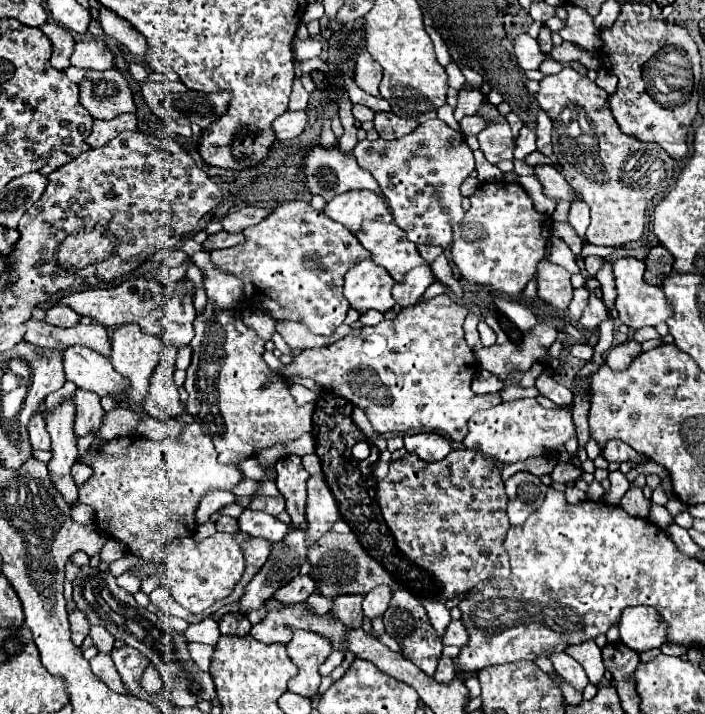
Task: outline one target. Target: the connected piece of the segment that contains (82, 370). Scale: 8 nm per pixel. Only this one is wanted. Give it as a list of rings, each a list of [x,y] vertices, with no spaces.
[[[78,345],[64,351],[64,373],[66,379],[76,383],[78,389],[92,391],[98,397],[110,395],[118,401],[128,389],[128,381],[112,369],[112,363],[106,357]]]

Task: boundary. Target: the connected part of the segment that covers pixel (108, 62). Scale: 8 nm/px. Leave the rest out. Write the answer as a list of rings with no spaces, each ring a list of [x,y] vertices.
[[[84,39],[84,41],[76,43],[74,53],[70,57],[70,63],[74,67],[82,67],[82,69],[104,71],[104,69],[114,67],[114,53],[106,47],[104,41]]]

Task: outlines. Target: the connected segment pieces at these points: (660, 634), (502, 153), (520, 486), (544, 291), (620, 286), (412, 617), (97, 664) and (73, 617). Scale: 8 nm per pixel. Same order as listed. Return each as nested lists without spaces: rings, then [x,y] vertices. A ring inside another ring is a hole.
[[[654,607],[624,609],[618,627],[622,643],[638,653],[652,647],[662,647],[668,641],[668,625]]]
[[[482,103],[478,109],[478,115],[482,119],[486,119],[486,129],[482,129],[478,133],[478,143],[480,143],[480,151],[484,153],[484,157],[496,165],[502,159],[514,159],[514,137],[510,131],[510,125],[506,121],[506,117],[502,117],[498,113],[498,109],[490,103]]]
[[[516,473],[514,477],[510,477],[506,481],[506,495],[508,495],[508,517],[512,525],[522,525],[530,513],[534,513],[538,509],[538,499],[540,503],[544,501],[544,493],[548,491],[548,487],[532,473]]]
[[[542,259],[536,267],[536,283],[538,283],[538,297],[552,307],[564,311],[568,307],[568,301],[572,299],[572,285],[570,285],[570,273],[552,263],[550,259]]]
[[[620,257],[618,261],[614,261],[614,281],[616,281],[616,293],[618,293],[616,311],[618,311],[620,321],[624,325],[628,325],[630,329],[642,329],[646,325],[654,327],[654,325],[666,321],[672,313],[662,289],[644,283],[644,279],[642,279],[644,269],[646,269],[644,261],[634,259],[634,257]]]
[[[404,589],[394,591],[392,601],[388,605],[388,611],[384,613],[384,625],[386,625],[386,633],[390,633],[400,643],[402,655],[408,657],[426,675],[434,675],[438,661],[440,661],[440,655],[442,655],[442,641],[436,637],[436,631],[428,621],[426,609],[412,593],[408,593]]]
[[[98,653],[98,655],[90,661],[90,665],[92,665],[92,671],[94,671],[114,693],[128,695],[128,691],[124,689],[124,685],[122,685],[122,681],[120,681],[120,675],[118,675],[118,671],[116,671],[116,667],[114,667],[114,663],[112,663],[110,653]]]
[[[80,609],[70,611],[70,613],[68,613],[68,619],[70,619],[70,629],[72,629],[72,643],[74,643],[76,647],[80,647],[92,625],[88,623],[86,615],[84,615]]]

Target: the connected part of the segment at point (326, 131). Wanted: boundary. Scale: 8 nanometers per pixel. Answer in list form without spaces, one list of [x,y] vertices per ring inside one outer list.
[[[326,119],[322,123],[322,131],[320,131],[320,145],[322,147],[334,147],[334,143],[336,143],[336,137],[334,137],[334,133],[330,129],[330,121]]]

